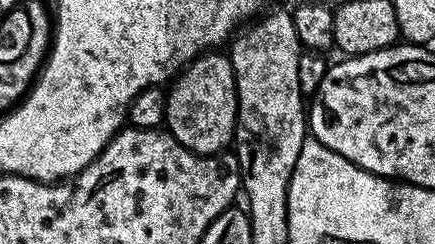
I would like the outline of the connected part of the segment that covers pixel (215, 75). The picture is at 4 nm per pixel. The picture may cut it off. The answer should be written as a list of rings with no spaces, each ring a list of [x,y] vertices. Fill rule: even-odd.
[[[210,50],[198,56],[178,73],[166,92],[165,127],[184,147],[200,156],[215,155],[234,139],[238,95],[229,55],[220,53]]]

